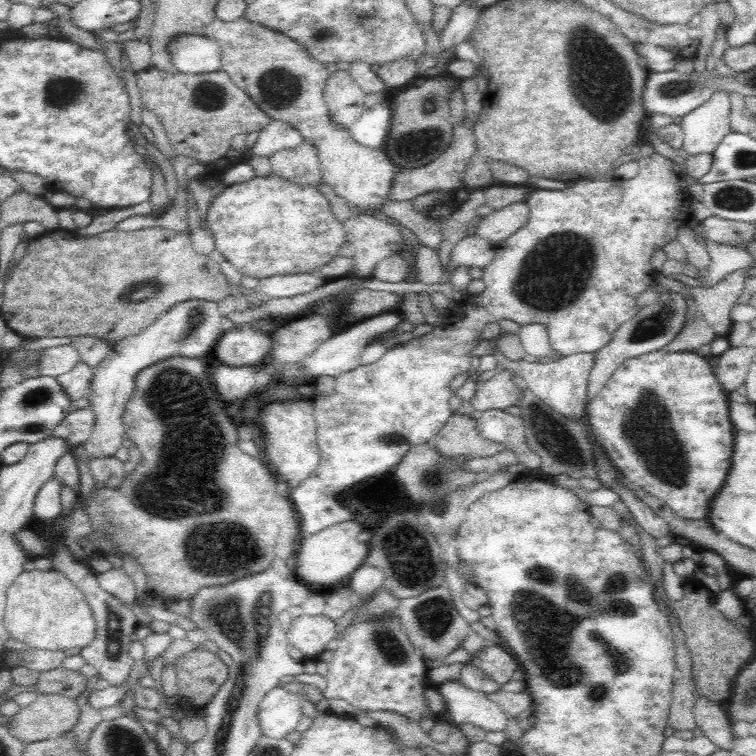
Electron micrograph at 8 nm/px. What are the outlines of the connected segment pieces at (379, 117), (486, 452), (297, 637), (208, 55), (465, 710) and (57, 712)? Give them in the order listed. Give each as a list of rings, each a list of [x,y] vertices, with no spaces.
[[[382,101],[366,109],[354,124],[349,133],[360,144],[372,149],[384,148],[391,123],[391,105]]]
[[[453,414],[428,444],[434,446],[444,457],[472,455],[490,458],[508,450],[504,445],[483,438],[477,430],[476,422],[477,414]]]
[[[322,614],[292,618],[290,628],[286,630],[289,644],[298,649],[305,660],[318,659],[336,634],[336,622]]]
[[[180,34],[168,42],[167,53],[176,71],[200,74],[221,70],[219,45],[203,35]]]
[[[460,679],[444,681],[435,687],[446,700],[448,716],[456,724],[470,723],[486,732],[505,730],[509,718],[493,700],[487,698],[486,692],[466,688]]]
[[[39,693],[30,705],[8,717],[8,733],[20,742],[30,743],[57,738],[76,726],[80,707],[75,698]]]

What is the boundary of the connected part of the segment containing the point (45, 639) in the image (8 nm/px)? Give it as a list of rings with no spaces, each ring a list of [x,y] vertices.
[[[34,569],[22,574],[7,588],[3,623],[12,638],[28,644],[30,649],[62,650],[84,649],[95,635],[95,618],[84,593],[60,571]]]

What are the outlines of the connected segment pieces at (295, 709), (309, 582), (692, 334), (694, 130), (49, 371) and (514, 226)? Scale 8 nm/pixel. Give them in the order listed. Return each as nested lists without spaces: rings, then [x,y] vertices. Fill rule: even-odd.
[[[278,686],[260,700],[256,715],[260,719],[262,735],[281,739],[297,727],[303,712],[298,695]]]
[[[351,519],[333,524],[308,538],[302,538],[291,561],[291,573],[294,578],[308,588],[321,586],[324,592],[329,592],[330,587],[336,582],[348,580],[349,576],[365,563],[364,560],[370,552],[368,542],[361,542],[357,537],[364,529],[360,522]]]
[[[686,295],[684,305],[685,310],[688,311],[686,326],[670,344],[662,348],[664,352],[692,352],[704,344],[710,345],[713,339],[717,338],[712,328],[703,319],[697,305],[694,304],[694,299]]]
[[[724,91],[714,94],[698,108],[681,118],[683,149],[687,154],[711,154],[720,141],[730,132],[730,95]]]
[[[71,344],[48,347],[39,352],[38,373],[41,376],[57,378],[73,370],[78,361],[80,361],[78,351]]]
[[[525,201],[513,202],[498,210],[484,211],[475,235],[495,244],[512,236],[528,220],[528,205]]]

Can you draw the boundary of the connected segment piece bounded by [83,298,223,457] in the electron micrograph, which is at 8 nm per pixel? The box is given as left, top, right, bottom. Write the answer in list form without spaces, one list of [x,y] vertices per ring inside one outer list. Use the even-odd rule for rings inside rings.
[[[197,298],[184,300],[160,315],[143,331],[118,339],[116,344],[111,346],[106,358],[94,369],[94,377],[85,396],[90,401],[90,409],[96,419],[89,440],[83,443],[88,456],[114,456],[122,447],[126,433],[122,421],[127,403],[136,389],[137,374],[166,358],[174,356],[200,358],[208,354],[222,336],[220,324],[222,319],[217,302]]]

